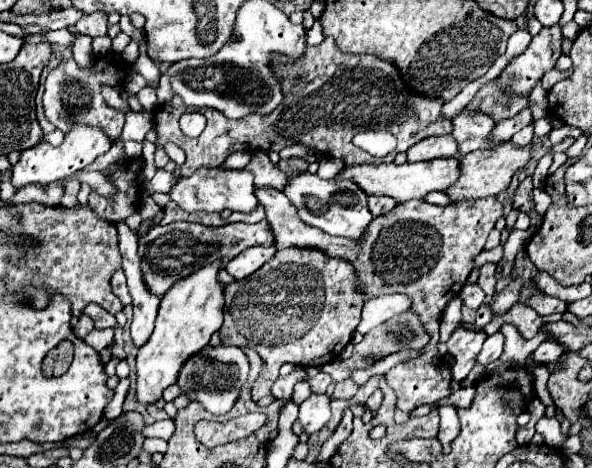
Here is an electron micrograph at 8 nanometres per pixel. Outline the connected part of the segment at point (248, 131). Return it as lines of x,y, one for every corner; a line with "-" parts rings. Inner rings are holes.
325,37
315,47
307,45
299,58
292,59
283,54
273,54
272,58
271,70
277,76
285,97
283,105
269,115
255,113
241,119
227,119
215,109
199,109
207,117
207,127
197,139
191,139
179,129
179,117
185,113
185,105
179,97
173,97
171,103
155,109
157,143
173,141
187,153
183,177
191,177
201,167
215,169
235,151
281,151
283,147
299,143
309,149
317,149
319,153
327,153
327,157
343,159
345,165
377,165
387,159
371,157
367,151
351,143
359,131
389,131
397,137
395,153
407,151
425,137
451,133
451,121
441,117
445,101
425,97
421,93
409,93
409,89
405,89
405,81
401,81
401,71
393,61
373,55
343,55
335,47
333,37

